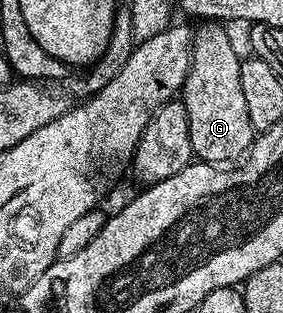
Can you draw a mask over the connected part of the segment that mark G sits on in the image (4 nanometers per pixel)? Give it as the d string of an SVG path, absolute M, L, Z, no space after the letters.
M202 25L199 27L202 28L197 28L197 30L194 31L194 52L190 58L188 77L182 86L180 98L184 106L186 106L188 109L188 133L192 137L192 149L194 150L195 156L197 156L197 158L204 163L212 163L215 165L230 165L235 161L241 160L243 156L249 152L250 148L253 147L254 140L256 138L256 132L254 126L252 125L252 121L248 121L248 104L244 102L244 93L240 89L240 65L242 64L242 59L240 58L240 54L238 55L237 49L234 48L234 43L232 40L230 40L229 33L226 32L224 28L222 28L225 26Z

